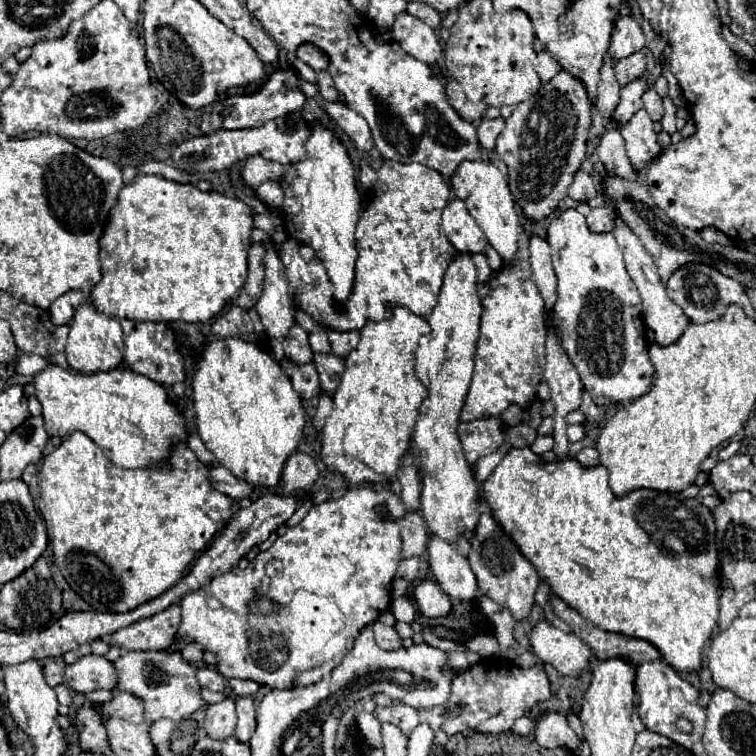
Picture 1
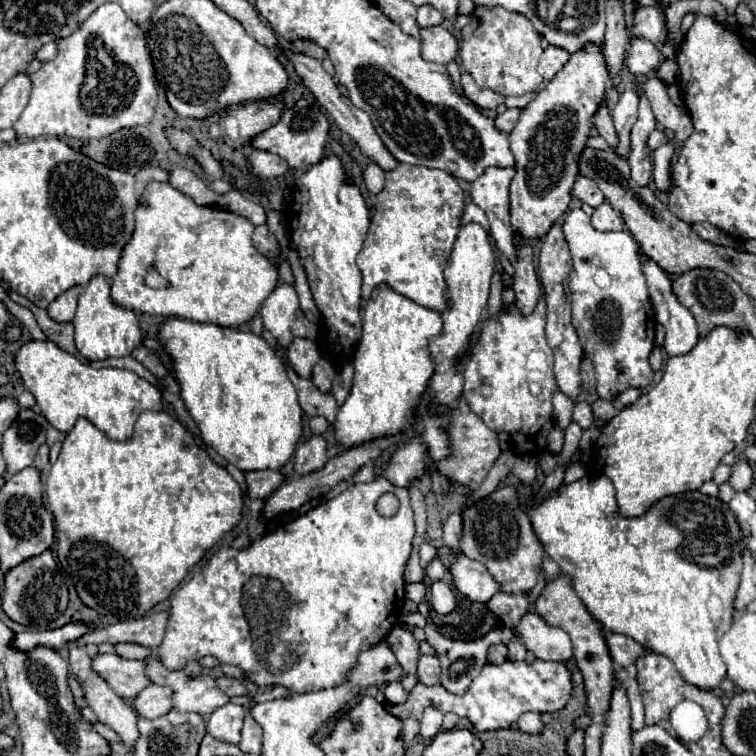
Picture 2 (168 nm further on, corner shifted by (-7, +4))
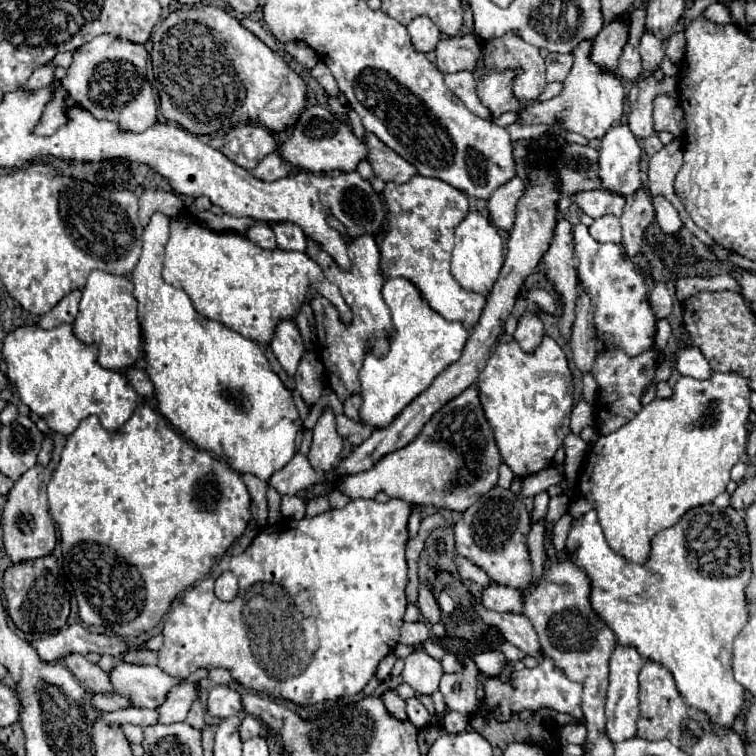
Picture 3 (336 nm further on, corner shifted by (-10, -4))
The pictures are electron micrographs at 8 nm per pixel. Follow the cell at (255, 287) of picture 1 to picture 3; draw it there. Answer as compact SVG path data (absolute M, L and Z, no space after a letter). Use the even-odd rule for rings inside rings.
M260 223L260 225L250 227L244 235L246 235L248 239L252 239L252 241L254 241L258 247L262 247L262 249L276 249L274 231L272 231L270 225L266 225L266 223Z

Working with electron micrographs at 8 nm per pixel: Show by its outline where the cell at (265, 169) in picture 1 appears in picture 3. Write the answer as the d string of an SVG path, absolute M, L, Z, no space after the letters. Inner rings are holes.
M270 153L252 169L252 175L262 181L276 181L286 177L288 171L290 171L290 165L278 153Z

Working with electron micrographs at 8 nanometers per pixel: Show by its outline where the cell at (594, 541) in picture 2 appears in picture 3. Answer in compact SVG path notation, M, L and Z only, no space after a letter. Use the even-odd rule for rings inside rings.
M712 503L694 507L684 513L676 525L654 535L648 561L640 565L624 559L606 543L598 515L590 509L572 521L568 551L570 559L586 571L592 583L592 609L614 631L618 643L634 647L644 659L666 665L674 675L680 695L690 707L706 711L716 725L732 727L744 701L744 687L732 677L732 643L748 621L744 587L750 581L750 545L744 515L740 517L732 507L718 509Z

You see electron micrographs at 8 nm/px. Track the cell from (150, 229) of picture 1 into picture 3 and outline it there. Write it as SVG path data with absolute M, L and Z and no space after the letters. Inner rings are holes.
M174 217L164 267L166 283L186 291L202 317L218 321L260 345L272 339L274 325L280 319L294 317L300 303L318 293L336 305L342 321L352 319L338 287L324 277L322 269L306 253L266 251L238 233L214 233L200 223Z

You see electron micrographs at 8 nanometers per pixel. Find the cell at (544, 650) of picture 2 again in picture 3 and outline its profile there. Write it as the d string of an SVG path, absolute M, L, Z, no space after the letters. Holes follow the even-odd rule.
M478 599L474 601L476 611L480 613L480 617L488 623L500 629L500 633L504 635L506 641L510 641L512 645L516 645L524 655L530 657L542 657L540 651L540 643L538 643L538 635L534 631L534 625L530 623L530 619L526 619L526 615L516 615L516 613L496 613L496 611L488 611L484 609Z

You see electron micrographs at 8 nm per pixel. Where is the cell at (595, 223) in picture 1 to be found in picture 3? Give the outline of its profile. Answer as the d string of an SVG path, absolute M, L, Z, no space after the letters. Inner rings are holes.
M604 215L590 225L590 235L600 243L622 243L620 219L614 215Z

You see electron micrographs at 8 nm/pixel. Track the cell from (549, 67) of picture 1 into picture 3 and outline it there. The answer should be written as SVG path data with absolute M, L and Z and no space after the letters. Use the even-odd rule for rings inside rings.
M550 53L546 57L546 79L548 81L564 81L566 75L570 73L570 67L574 65L574 55L560 55L560 53Z

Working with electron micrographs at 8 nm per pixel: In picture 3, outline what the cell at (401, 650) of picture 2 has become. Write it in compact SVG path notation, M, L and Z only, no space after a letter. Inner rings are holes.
M412 651L404 659L404 671L402 681L408 683L416 695L432 695L438 689L440 677L442 677L440 661L432 659L426 651Z

